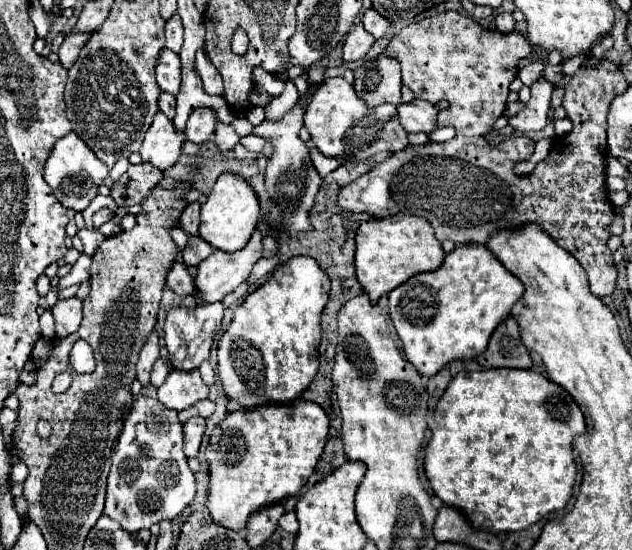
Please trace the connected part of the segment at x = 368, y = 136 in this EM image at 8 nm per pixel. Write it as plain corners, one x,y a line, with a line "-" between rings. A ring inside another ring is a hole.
343,77
325,79
319,85
311,103
307,105
303,121
313,145
325,157
351,157
351,163
363,163
381,151
393,153
409,145
407,131
399,123
397,109
391,103
367,109
367,105
363,105
363,99
355,93
353,85

